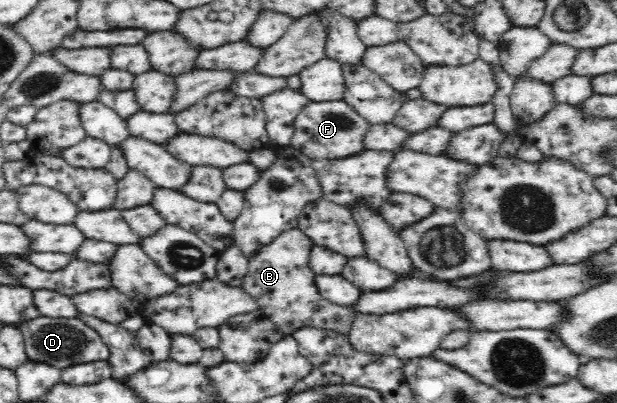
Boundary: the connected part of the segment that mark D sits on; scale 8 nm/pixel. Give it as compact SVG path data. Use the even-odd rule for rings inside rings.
M38 316L31 322L18 324L17 327L24 337L29 361L39 361L63 370L77 363L107 361L110 355L107 345L100 338L98 332L85 326L79 317L75 317L73 320L63 320L63 318Z

